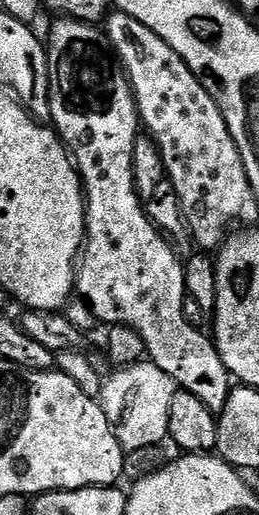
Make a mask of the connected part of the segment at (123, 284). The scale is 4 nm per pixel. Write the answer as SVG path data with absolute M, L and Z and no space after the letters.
M60 18L51 25L48 32L48 40L46 36L46 51L48 53L48 73L50 74L50 86L48 87L48 105L52 111L50 120L54 125L55 131L61 140L64 141L74 163L77 172L80 173L80 182L84 186L84 195L86 197L86 239L82 249L82 255L78 260L78 271L76 274L75 291L78 293L79 299L87 302L91 315L96 315L98 319L104 323L104 326L121 324L127 328L132 328L142 338L144 343L144 351L147 359L154 366L162 370L162 374L169 375L175 382L177 389L194 394L194 398L198 398L198 402L202 402L210 409L213 414L219 414L226 406L226 402L230 398L234 387L234 376L230 371L230 364L220 357L217 341L211 335L208 336L204 332L199 332L197 325L193 321L186 318L184 313L184 302L186 293L184 291L184 264L181 257L177 256L172 245L164 239L164 235L160 233L152 224L152 219L148 217L145 201L140 199L136 193L136 183L134 182L134 170L132 163L134 162L134 142L138 138L141 131L140 114L136 110L136 95L132 93L132 84L128 81L128 73L124 71L123 64L119 64L117 68L60 68L60 28L66 28L64 32L68 32L68 28L78 28L83 26L84 22Z

